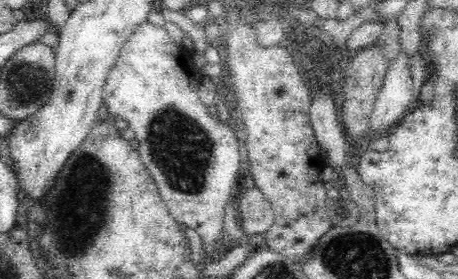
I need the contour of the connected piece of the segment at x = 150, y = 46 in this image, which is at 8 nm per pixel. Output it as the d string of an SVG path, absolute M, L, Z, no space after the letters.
M147 22L137 30L120 48L119 57L108 74L102 91L102 100L112 118L128 122L135 133L134 143L143 166L149 171L157 185L163 202L173 218L181 226L193 228L202 240L203 256L206 260L219 261L226 255L221 240L226 238L223 228L225 206L234 202L239 172L239 139L231 127L218 120L213 110L203 105L197 95L201 75L191 64L186 48L177 45L163 28Z

